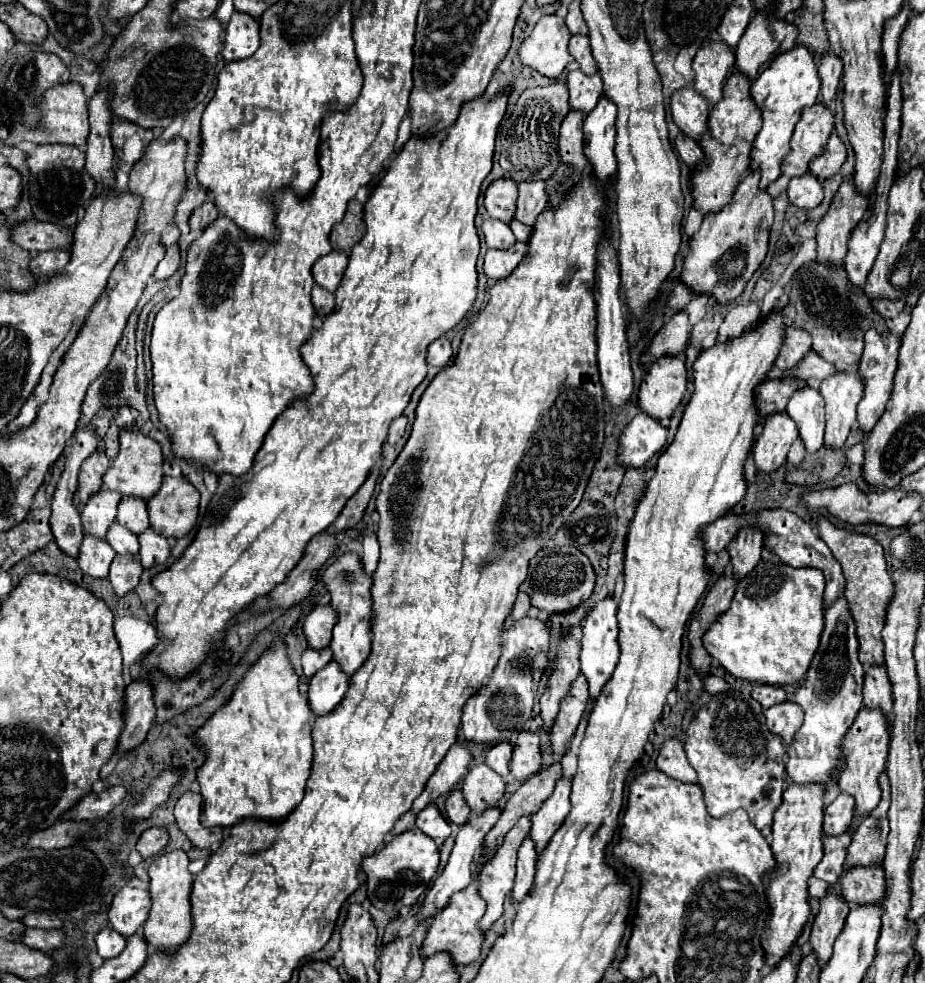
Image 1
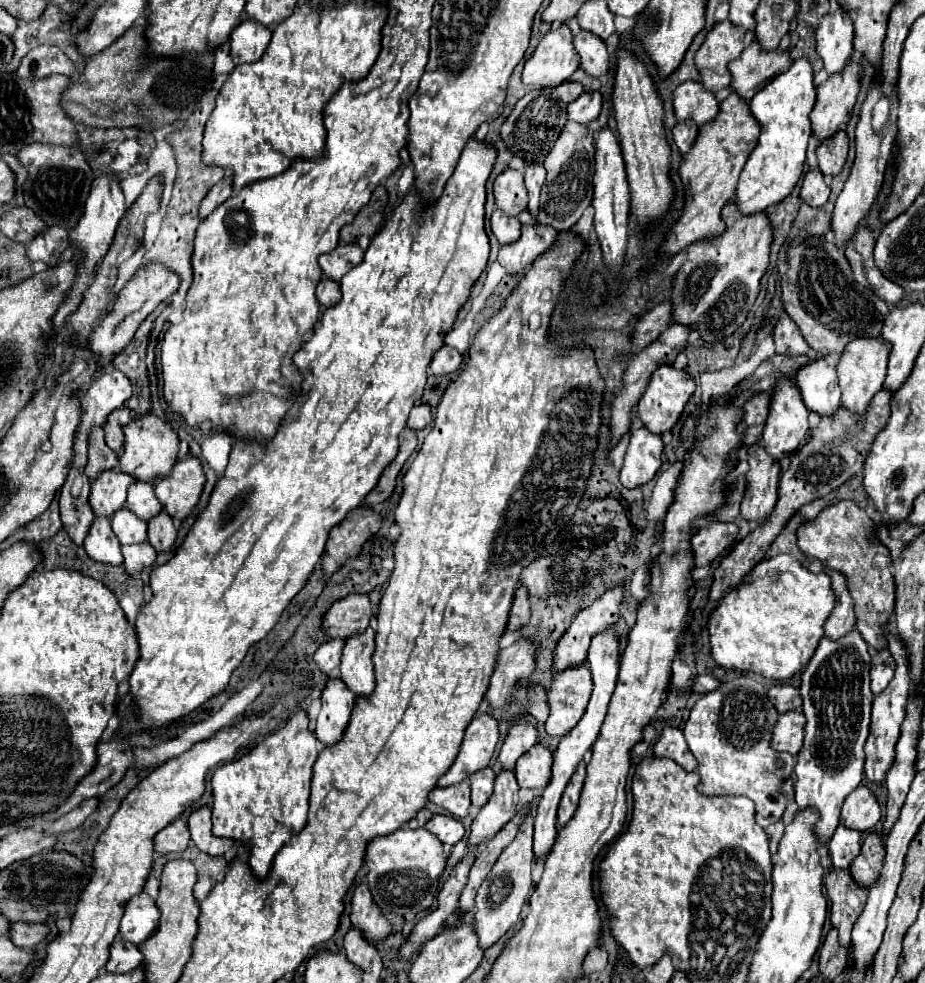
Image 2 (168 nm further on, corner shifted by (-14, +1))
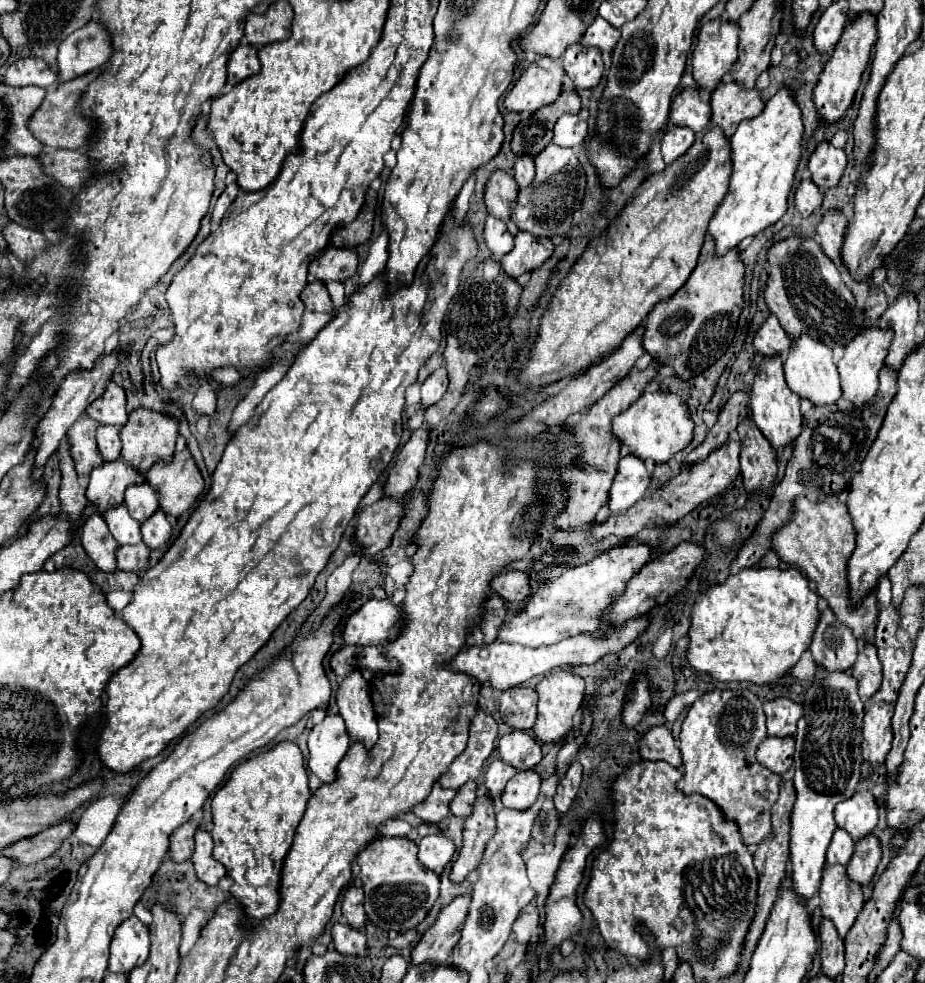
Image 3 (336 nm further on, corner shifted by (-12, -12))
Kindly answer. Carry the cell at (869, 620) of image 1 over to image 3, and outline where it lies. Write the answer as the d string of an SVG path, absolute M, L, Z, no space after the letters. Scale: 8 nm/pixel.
M805 496L795 498L793 516L771 536L771 546L777 556L793 566L799 566L805 576L815 582L819 588L819 596L829 602L835 618L853 630L857 638L867 638L875 630L877 622L877 598L871 592L859 608L849 608L849 584L847 584L847 560L855 548L855 528L851 524L851 516L847 506L837 500L837 496L829 496L823 502L809 502Z

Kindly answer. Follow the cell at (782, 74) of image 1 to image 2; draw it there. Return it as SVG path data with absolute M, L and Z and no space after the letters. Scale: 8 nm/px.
M807 57L795 59L783 75L771 79L751 99L751 111L761 125L761 135L757 147L751 151L749 161L741 171L741 179L737 185L735 201L741 213L751 215L765 211L769 205L783 201L797 185L805 165L807 141L811 137L809 113L815 105L815 99L817 87L813 83L813 65Z

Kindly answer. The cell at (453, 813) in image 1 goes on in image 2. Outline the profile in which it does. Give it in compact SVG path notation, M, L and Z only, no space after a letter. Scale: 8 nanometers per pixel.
M457 783L451 787L435 787L429 793L431 803L447 809L451 815L463 819L469 815L469 807L471 807L471 799L469 799L469 783Z

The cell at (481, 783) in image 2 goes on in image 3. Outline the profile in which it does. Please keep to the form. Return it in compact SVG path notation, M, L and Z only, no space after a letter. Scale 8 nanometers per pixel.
M469 780L467 784L463 784L463 786L457 790L455 798L451 800L451 804L449 804L451 814L453 814L453 816L459 816L459 818L469 816L469 812L471 812L471 808L473 808L475 796L477 796L477 786L475 786L473 780Z

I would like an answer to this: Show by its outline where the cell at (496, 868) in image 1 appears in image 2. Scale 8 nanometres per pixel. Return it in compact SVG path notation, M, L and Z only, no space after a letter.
M529 815L523 821L523 827L519 827L519 833L513 839L513 843L505 847L503 855L497 859L495 867L491 869L491 875L487 875L487 879L477 891L477 897L475 897L477 905L475 905L473 917L475 917L477 935L479 935L479 945L483 949L497 943L507 933L507 929L515 925L521 917L525 897L531 893L531 887L533 887L533 881L531 881L533 849L531 845L533 845L533 817Z

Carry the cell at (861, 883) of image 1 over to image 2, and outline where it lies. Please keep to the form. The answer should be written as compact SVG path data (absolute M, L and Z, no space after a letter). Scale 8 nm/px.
M873 833L863 841L861 855L855 859L855 863L851 863L849 867L851 877L859 887L869 889L879 879L883 863L885 863L885 845L879 839L879 835Z

